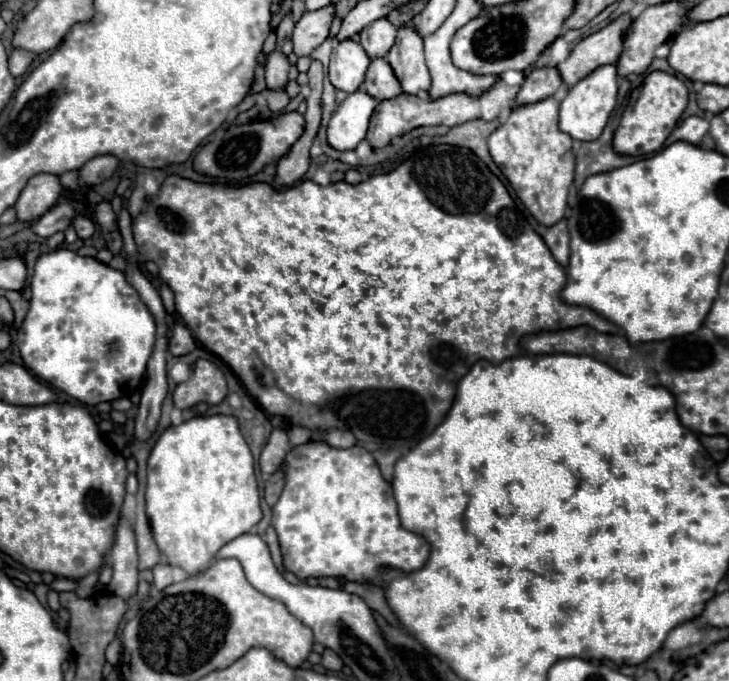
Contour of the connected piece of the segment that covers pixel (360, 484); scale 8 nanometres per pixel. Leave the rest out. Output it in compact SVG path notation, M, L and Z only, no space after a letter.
M306 442L290 450L284 472L286 486L272 512L286 570L294 572L298 578L334 576L356 582L364 582L368 578L374 584L380 584L378 578L382 566L400 570L418 570L424 566L430 546L422 536L400 526L392 486L382 478L378 464L368 450L360 446L340 450L328 446L326 442Z

